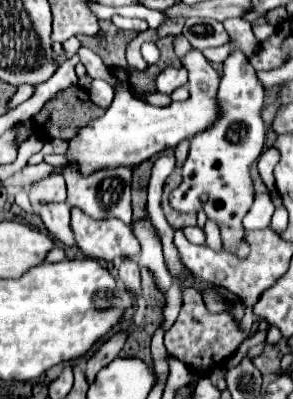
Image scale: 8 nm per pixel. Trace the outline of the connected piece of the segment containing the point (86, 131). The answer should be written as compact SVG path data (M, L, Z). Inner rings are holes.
M199 50L187 52L181 58L181 64L185 68L193 68L193 82L189 82L191 96L189 100L173 102L167 108L157 108L153 104L133 98L131 92L127 92L125 82L115 76L117 86L111 106L101 118L91 120L87 126L81 126L77 134L69 140L69 148L65 154L67 162L77 164L83 176L89 176L91 172L103 168L117 168L117 166L133 168L163 150L175 148L181 140L191 138L197 132L205 130L209 124L213 124L217 118L217 106L215 106L215 94L219 86L217 72Z

